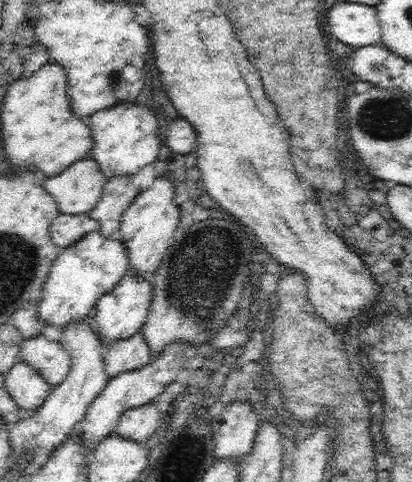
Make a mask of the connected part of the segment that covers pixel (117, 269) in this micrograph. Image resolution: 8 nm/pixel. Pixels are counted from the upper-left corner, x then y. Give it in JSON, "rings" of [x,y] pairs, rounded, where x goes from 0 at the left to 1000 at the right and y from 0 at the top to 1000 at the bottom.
{"rings":[[[238,475],[206,485],[194,500],[150,517],[141,535],[126,546],[104,593],[100,620],[90,627],[97,662],[112,674],[153,683],[172,670],[204,666],[214,656],[228,651],[226,645],[238,627],[238,618],[248,610],[262,610],[296,581],[301,568],[316,556],[311,517],[306,517],[296,498],[257,494]]]}

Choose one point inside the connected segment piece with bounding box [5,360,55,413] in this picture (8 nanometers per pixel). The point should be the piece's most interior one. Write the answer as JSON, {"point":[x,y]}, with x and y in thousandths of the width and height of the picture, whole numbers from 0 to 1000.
{"point":[68,807]}

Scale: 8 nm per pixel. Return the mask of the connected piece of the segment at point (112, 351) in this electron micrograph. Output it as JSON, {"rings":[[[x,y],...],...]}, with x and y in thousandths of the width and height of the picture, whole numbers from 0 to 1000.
{"rings":[[[335,685],[316,701],[272,705],[252,730],[257,776],[277,784],[306,768],[335,768],[367,751],[371,734],[345,689]]]}

